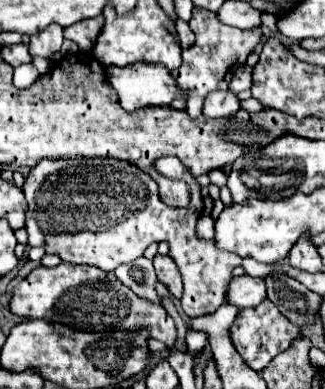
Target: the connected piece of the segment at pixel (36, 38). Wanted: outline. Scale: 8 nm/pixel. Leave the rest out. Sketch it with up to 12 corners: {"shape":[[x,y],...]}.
{"shape":[[62,26],[30,36],[30,54],[50,58],[62,46]]}

